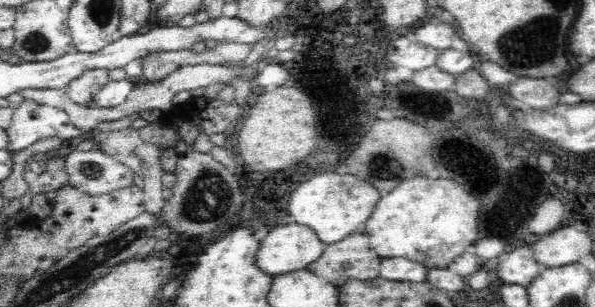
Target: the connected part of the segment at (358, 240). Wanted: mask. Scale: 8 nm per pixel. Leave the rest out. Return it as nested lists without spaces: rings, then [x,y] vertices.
[[[356,233],[337,243],[327,244],[321,257],[309,263],[306,269],[337,285],[343,285],[349,279],[369,281],[379,275],[381,257],[369,247],[367,234]]]

